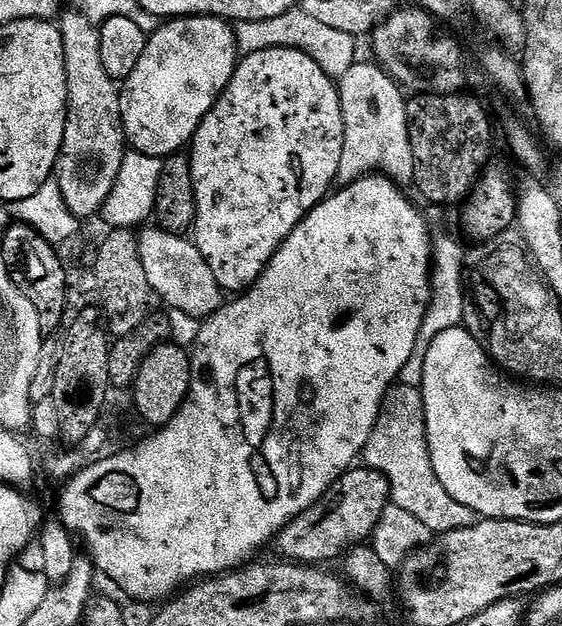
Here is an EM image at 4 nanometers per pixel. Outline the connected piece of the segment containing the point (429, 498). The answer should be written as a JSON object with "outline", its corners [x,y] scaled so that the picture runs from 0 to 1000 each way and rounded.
{"outline":[[[715,612],[698,615],[678,644],[674,668],[657,695],[657,708],[646,716],[642,736],[651,748],[685,759],[696,775],[696,800],[701,807],[749,829],[749,835],[756,835],[769,853],[813,848],[845,837],[849,821],[827,810],[827,804],[813,804],[813,797],[806,797],[806,791],[785,778],[785,765],[778,765],[770,752],[751,620]]]}

